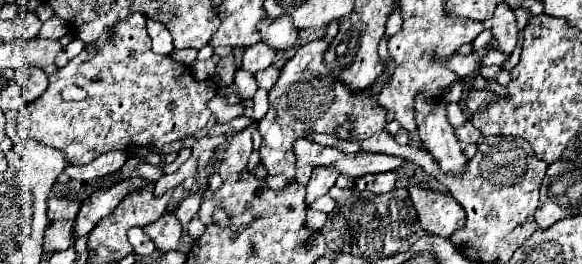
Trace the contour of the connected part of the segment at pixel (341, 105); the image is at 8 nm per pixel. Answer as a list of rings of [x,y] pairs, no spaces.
[[[314,40],[314,42],[300,46],[298,52],[284,64],[276,86],[268,94],[270,96],[270,110],[258,122],[258,126],[260,126],[258,130],[260,130],[260,136],[262,136],[262,146],[260,146],[258,152],[260,152],[260,158],[262,158],[262,166],[268,170],[270,176],[284,176],[288,180],[296,178],[296,156],[292,152],[292,144],[294,144],[294,140],[302,138],[302,132],[306,132],[306,130],[334,134],[336,126],[352,120],[354,122],[354,138],[364,140],[364,138],[372,136],[374,132],[384,130],[384,126],[386,126],[386,118],[384,118],[386,110],[382,106],[378,106],[376,100],[368,98],[368,90],[366,90],[366,94],[352,96],[352,92],[348,88],[340,86],[340,82],[334,82],[334,78],[328,74],[328,68],[322,62],[326,48],[328,48],[328,44],[324,40]]]

